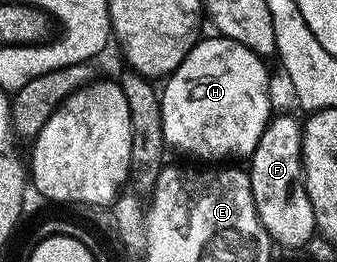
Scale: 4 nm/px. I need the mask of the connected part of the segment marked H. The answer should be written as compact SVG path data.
M222 36L214 37L204 37L196 42L195 47L185 56L185 60L181 60L181 64L162 83L164 86L161 86L159 103L163 121L163 141L168 147L176 146L177 149L184 150L195 158L247 160L257 148L267 123L273 117L271 94L267 91L268 63L237 40Z

